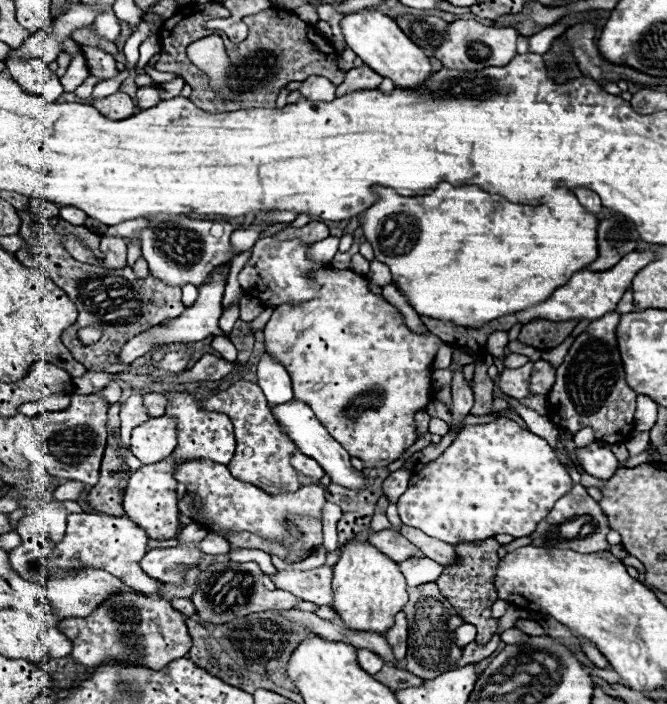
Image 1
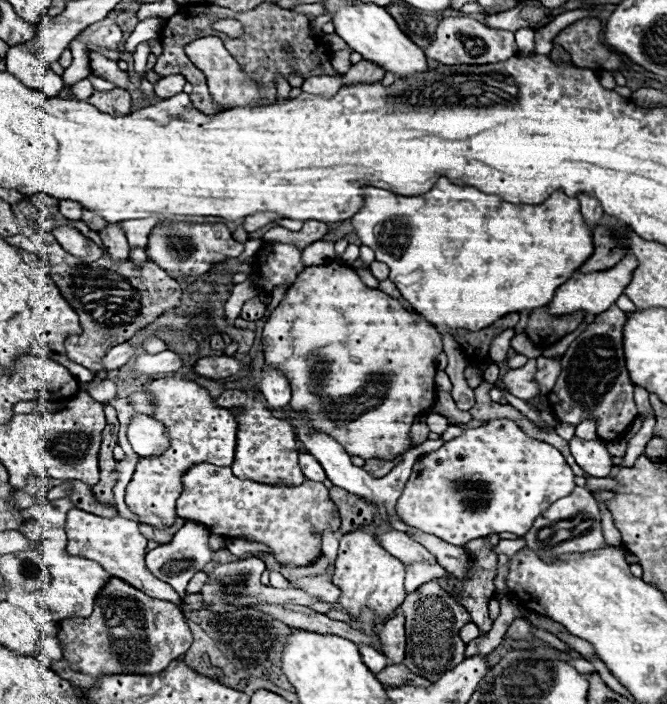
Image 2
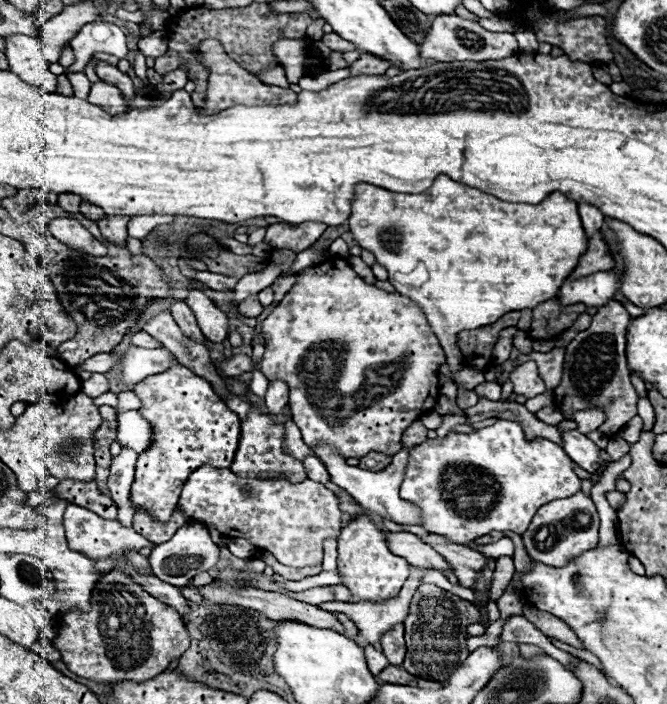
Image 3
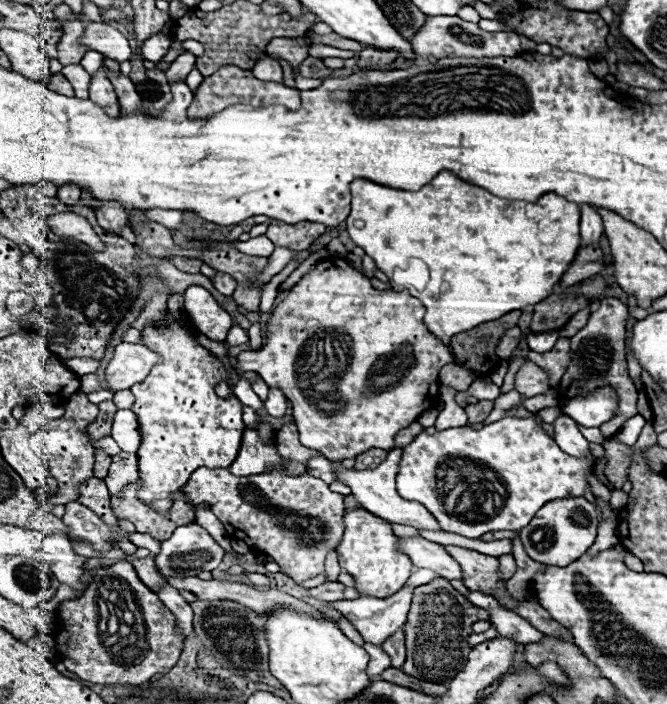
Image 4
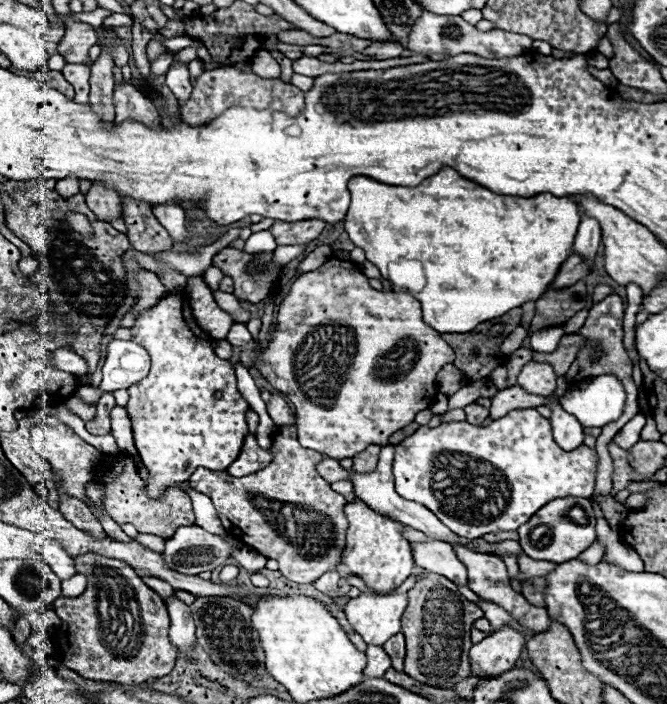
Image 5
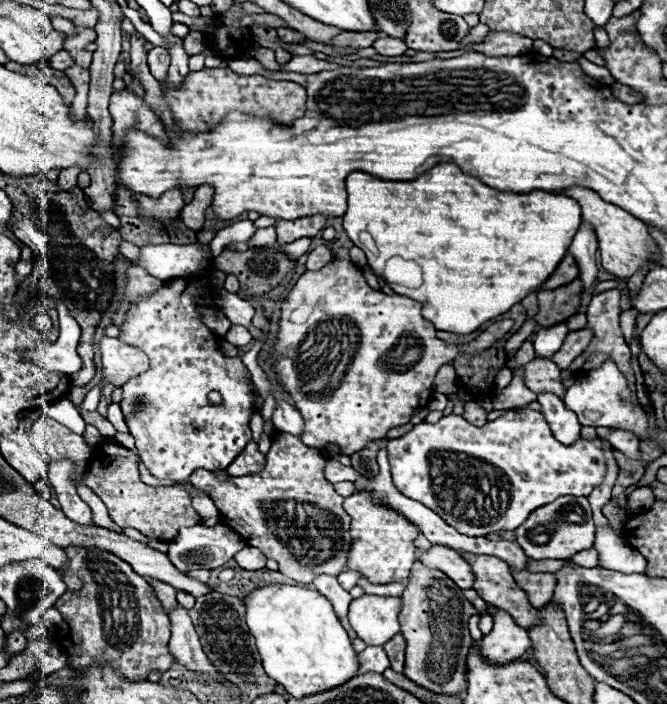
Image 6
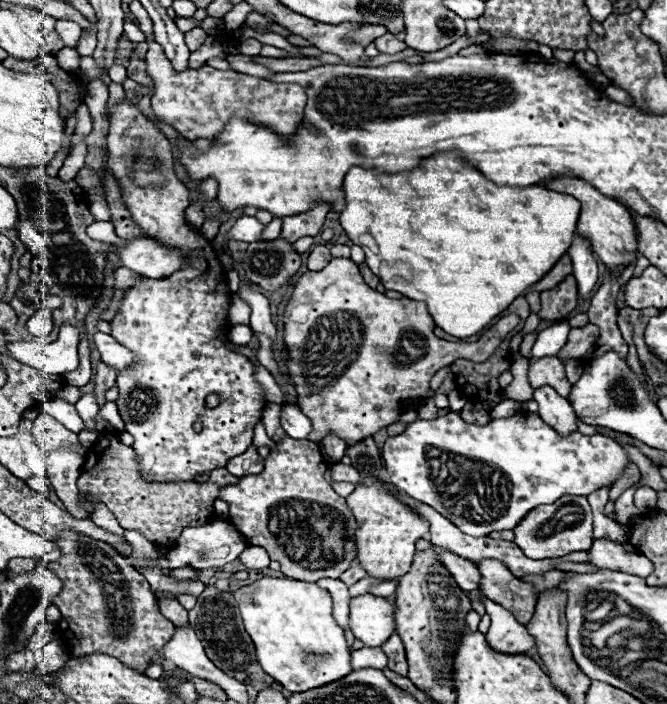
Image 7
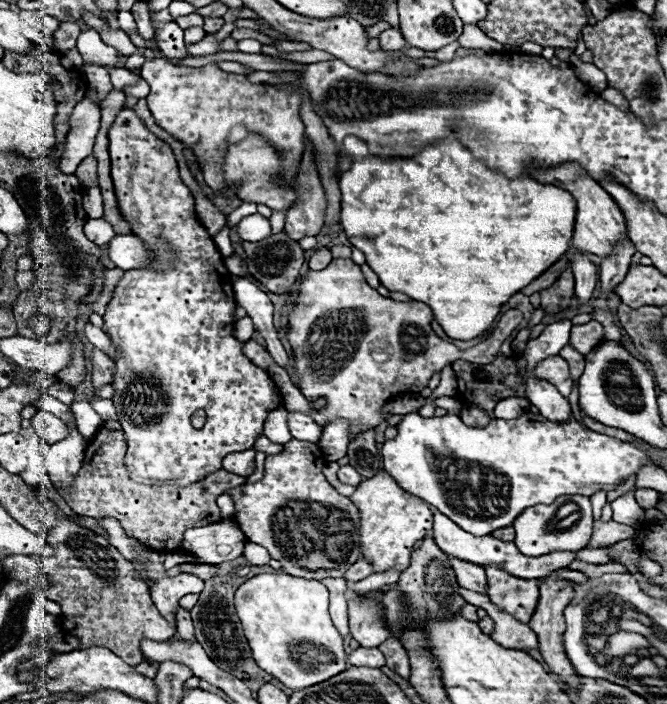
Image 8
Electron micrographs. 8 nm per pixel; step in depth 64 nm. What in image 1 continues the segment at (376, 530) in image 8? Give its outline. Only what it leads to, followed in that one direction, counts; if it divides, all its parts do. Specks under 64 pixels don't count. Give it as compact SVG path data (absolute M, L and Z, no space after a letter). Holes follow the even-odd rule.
M364 538L350 540L340 550L340 560L334 566L332 578L332 610L338 614L342 624L354 632L376 632L384 634L394 624L396 612L408 602L406 580L398 570L398 564L388 560L382 552L370 546Z

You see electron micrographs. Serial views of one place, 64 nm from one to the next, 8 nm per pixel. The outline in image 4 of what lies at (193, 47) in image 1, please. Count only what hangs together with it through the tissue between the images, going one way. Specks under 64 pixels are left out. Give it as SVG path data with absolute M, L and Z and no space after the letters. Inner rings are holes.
M226 64L226 66L218 68L212 76L204 78L202 86L194 94L192 106L188 108L188 116L190 118L210 118L210 116L222 112L224 108L234 106L234 104L250 104L250 106L282 104L290 110L298 110L300 108L300 90L288 88L288 86L276 84L276 82L262 82L262 80L254 78L250 70L242 70L238 66Z

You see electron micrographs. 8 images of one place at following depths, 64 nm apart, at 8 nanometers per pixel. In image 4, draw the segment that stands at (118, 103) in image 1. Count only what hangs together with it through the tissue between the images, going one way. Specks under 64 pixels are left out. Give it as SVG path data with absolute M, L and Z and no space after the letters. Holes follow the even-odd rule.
M98 68L96 74L92 76L90 82L90 100L94 104L98 104L108 116L118 116L120 114L120 104L118 104L118 96L114 92L114 86L110 84L110 80L104 76L106 68Z

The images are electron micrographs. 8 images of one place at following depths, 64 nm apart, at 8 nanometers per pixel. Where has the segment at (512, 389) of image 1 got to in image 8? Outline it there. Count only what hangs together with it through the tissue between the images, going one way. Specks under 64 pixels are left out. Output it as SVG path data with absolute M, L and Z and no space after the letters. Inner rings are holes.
M552 356L548 360L542 360L534 368L534 376L540 378L540 380L548 380L550 384L554 384L562 396L568 396L572 392L574 382L570 380L570 370L568 370L566 360L560 358L560 356Z

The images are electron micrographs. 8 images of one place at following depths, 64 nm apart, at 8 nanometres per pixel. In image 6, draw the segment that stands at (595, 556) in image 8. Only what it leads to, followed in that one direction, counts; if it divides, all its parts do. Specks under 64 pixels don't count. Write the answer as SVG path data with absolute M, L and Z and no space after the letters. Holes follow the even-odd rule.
M596 528L594 546L600 552L600 566L624 574L646 572L646 560L638 552L632 552L632 548L624 540L620 540L620 536L610 528Z

